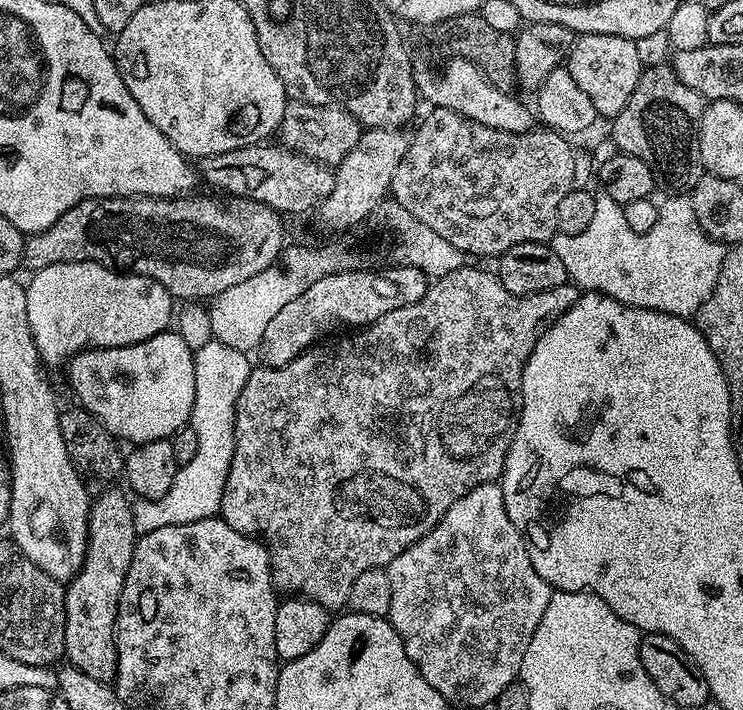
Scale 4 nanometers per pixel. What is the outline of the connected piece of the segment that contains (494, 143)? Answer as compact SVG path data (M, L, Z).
M449 108L431 109L432 113L421 122L415 125L416 133L411 133L408 149L406 150L406 158L402 158L402 162L398 162L398 170L394 173L392 179L391 199L397 200L401 204L403 211L412 219L422 222L430 230L434 230L434 234L438 234L442 238L446 238L446 242L450 242L450 246L454 246L458 250L462 250L467 257L472 256L492 256L498 258L506 250L510 250L510 246L518 246L522 242L538 242L543 244L551 241L557 235L556 215L558 214L558 202L562 202L562 198L566 198L566 194L571 192L574 187L574 148L573 145L567 144L565 137L559 132L551 130L533 130L531 132L507 132L506 130L494 130L490 126L482 126L478 122L474 122L470 118L466 118L462 114L458 114Z

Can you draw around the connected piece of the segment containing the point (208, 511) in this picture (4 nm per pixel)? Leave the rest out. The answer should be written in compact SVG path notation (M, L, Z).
M215 338L210 339L204 346L194 352L194 406L190 413L190 426L194 430L194 434L198 434L198 450L194 453L191 462L179 465L176 469L176 477L174 478L174 486L170 486L170 490L166 490L166 494L157 500L141 500L139 498L132 500L132 513L134 514L134 526L137 533L143 534L150 530L158 530L162 526L174 526L175 524L185 524L186 522L198 522L199 520L213 519L220 511L220 503L222 502L222 494L226 486L226 478L230 474L230 462L234 458L234 418L236 417L236 407L238 406L238 398L242 394L242 386L246 386L246 378L250 378L254 364L250 359L249 353L243 352L228 346L224 342Z

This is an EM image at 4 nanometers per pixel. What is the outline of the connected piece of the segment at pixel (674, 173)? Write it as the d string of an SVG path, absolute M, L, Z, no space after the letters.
M667 63L645 67L640 74L630 102L612 121L612 136L621 153L642 158L650 166L657 185L672 194L688 194L701 176L705 175L700 160L700 119L704 113L705 99L676 77L676 71Z

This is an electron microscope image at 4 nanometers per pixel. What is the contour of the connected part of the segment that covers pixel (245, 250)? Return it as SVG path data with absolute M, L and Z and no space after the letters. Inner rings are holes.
M189 194L187 196L174 196L165 198L162 196L93 196L86 198L77 204L69 204L65 212L60 214L57 220L53 220L48 228L42 228L33 231L24 242L24 262L23 267L28 270L37 268L45 268L46 266L54 266L62 262L82 262L83 260L93 260L99 264L107 264L117 270L123 270L128 274L138 276L148 276L151 280L157 280L172 295L180 302L208 302L224 290L229 290L230 286L235 286L238 282L244 282L248 278L266 270L271 264L280 259L281 253L286 247L284 240L284 224L281 213L268 208L265 204L254 204L247 200L237 199L235 202L229 202L227 199L216 201L212 196L195 196Z

